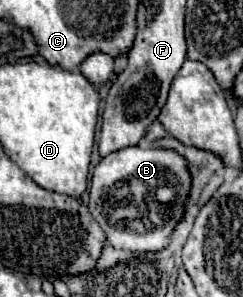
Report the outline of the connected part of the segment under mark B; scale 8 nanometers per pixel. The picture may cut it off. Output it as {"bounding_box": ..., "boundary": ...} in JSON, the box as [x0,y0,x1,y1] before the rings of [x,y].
{"bounding_box":[88,146,190,254],"boundary":[[[130,146],[112,152],[98,162],[88,190],[88,208],[104,230],[106,240],[116,250],[140,254],[160,252],[170,244],[170,236],[186,212],[190,186],[190,170],[182,154],[166,148],[142,150],[140,146]]]}

